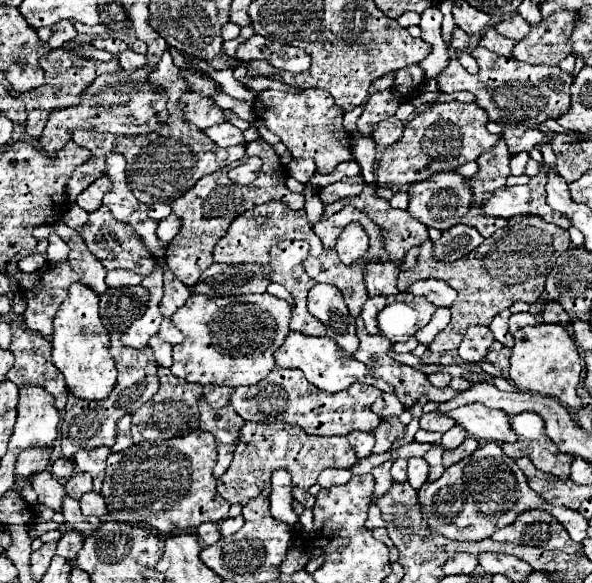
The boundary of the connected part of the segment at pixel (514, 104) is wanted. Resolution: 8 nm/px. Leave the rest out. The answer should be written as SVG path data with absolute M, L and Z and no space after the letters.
M482 46L473 49L471 56L480 66L478 74L468 74L460 62L450 62L450 66L438 76L438 88L446 94L460 90L474 94L474 102L486 110L492 122L498 122L504 128L536 128L548 118L558 120L570 108L572 76L558 66L530 66L516 58L502 58Z

